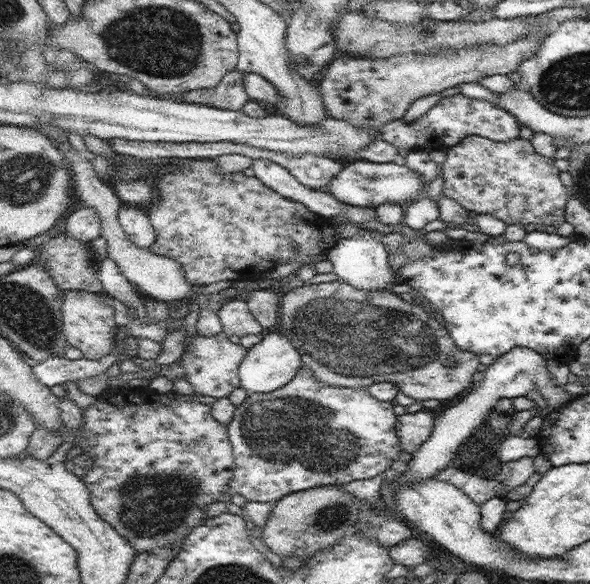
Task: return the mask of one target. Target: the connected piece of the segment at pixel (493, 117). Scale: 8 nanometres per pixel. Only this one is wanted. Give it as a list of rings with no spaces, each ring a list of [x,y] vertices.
[[[454,94],[448,98],[440,98],[424,116],[420,116],[414,122],[404,120],[392,120],[386,126],[380,128],[380,138],[392,144],[396,150],[408,148],[412,150],[446,150],[456,146],[466,136],[476,134],[482,138],[490,138],[494,142],[508,142],[520,138],[518,122],[514,116],[504,112],[500,106],[486,102],[486,100],[472,100],[464,94]]]

